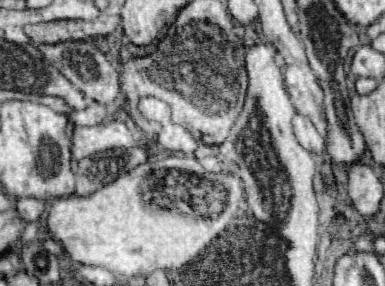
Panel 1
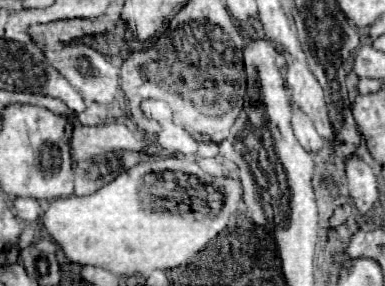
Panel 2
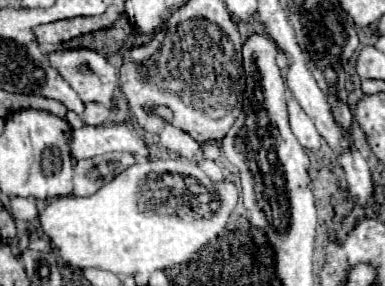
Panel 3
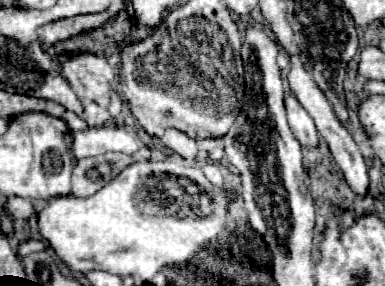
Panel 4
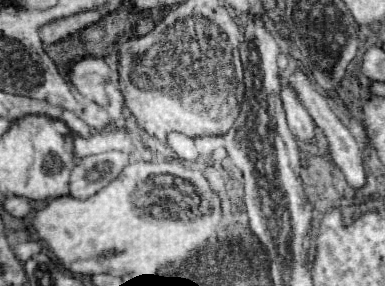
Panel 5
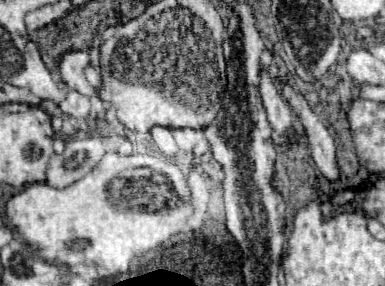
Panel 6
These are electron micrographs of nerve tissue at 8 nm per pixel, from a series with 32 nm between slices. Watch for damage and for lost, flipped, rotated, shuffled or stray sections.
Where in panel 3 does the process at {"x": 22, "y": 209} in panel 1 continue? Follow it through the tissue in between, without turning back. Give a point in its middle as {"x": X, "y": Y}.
{"x": 24, "y": 210}

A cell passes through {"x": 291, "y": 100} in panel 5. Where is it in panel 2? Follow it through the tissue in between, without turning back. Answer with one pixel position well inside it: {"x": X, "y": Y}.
{"x": 303, "y": 126}

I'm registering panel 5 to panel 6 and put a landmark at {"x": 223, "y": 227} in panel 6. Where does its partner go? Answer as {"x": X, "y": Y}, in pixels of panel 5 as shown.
{"x": 247, "y": 232}

